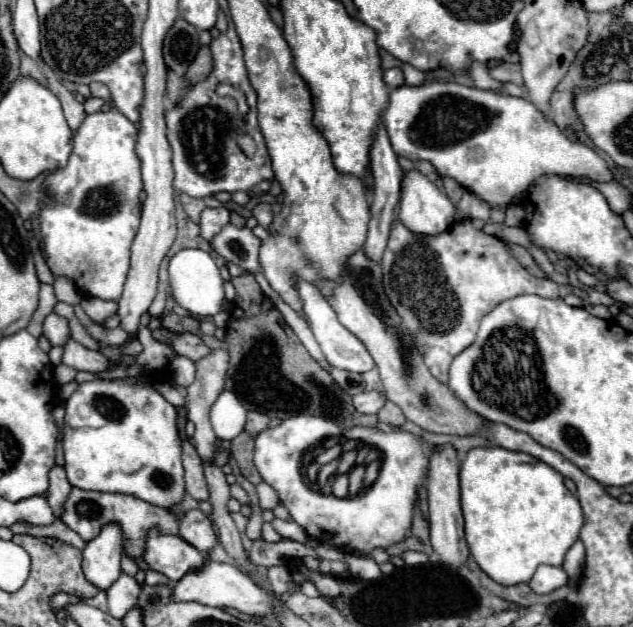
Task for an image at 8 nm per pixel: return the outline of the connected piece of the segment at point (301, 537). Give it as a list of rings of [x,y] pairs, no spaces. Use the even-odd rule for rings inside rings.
[[[273,519],[273,527],[279,535],[287,537],[287,539],[293,539],[293,541],[299,541],[299,543],[305,543],[309,539],[309,535],[305,533],[305,529],[293,521],[283,521],[283,519]]]

